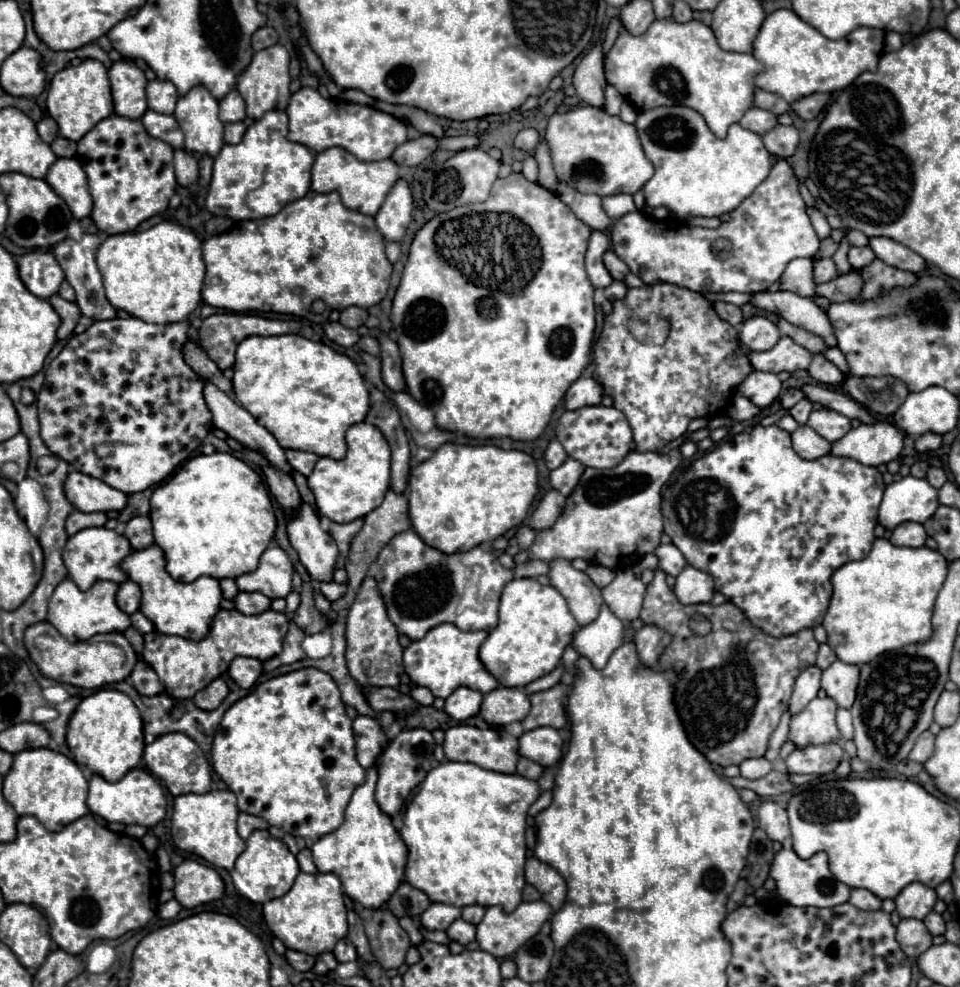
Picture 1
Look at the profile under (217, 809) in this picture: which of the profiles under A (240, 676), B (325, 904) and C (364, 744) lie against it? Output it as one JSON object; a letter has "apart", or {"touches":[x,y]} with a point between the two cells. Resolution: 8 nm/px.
{"A":"apart","B":"apart","C":"apart"}

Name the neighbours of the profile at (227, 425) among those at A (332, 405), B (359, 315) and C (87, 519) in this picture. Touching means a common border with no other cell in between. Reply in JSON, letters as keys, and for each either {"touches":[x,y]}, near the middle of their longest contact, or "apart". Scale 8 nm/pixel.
{"A":{"touches":[259,422]},"B":"apart","C":"apart"}

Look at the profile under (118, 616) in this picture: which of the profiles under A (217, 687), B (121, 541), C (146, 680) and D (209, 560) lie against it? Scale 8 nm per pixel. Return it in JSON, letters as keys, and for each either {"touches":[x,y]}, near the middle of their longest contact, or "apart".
{"A":"apart","B":{"touches":[92,583]},"C":"apart","D":"apart"}

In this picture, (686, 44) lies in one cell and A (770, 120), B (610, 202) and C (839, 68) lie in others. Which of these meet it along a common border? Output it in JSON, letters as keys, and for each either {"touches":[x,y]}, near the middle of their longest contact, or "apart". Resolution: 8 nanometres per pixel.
{"A":{"touches":[744,113]},"B":"apart","C":{"touches":[759,72]}}

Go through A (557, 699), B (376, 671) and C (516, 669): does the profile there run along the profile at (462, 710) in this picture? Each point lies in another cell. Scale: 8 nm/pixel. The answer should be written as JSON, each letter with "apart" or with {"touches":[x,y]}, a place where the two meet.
{"A":"apart","B":"apart","C":"apart"}

